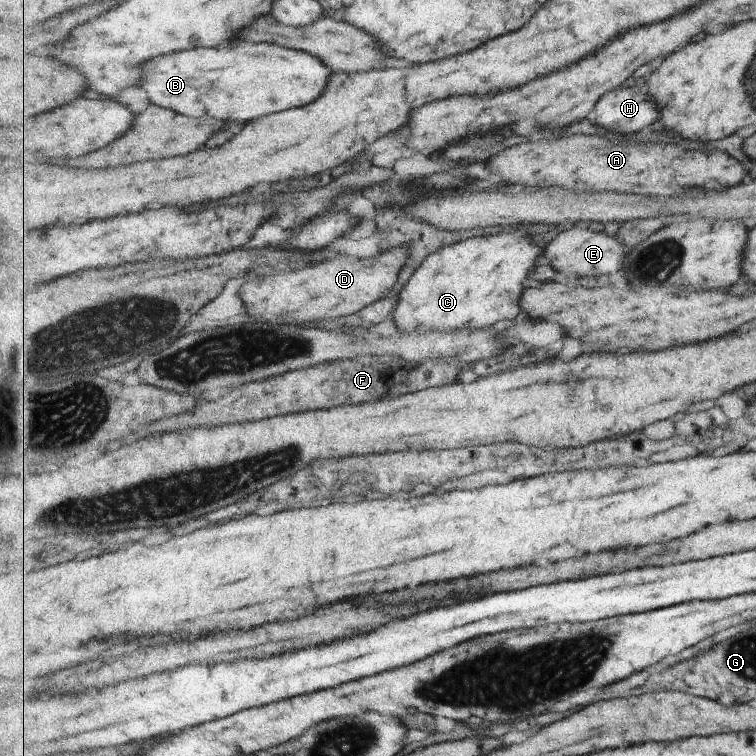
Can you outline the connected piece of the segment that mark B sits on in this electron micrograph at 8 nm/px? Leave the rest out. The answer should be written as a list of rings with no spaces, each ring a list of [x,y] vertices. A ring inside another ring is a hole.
[[[237,40],[233,44],[221,44],[215,48],[197,48],[184,50],[169,56],[157,56],[145,62],[145,80],[141,80],[141,90],[147,93],[148,101],[159,104],[163,108],[190,116],[211,116],[217,120],[243,120],[251,122],[259,116],[267,116],[273,112],[281,112],[287,108],[305,106],[317,100],[331,76],[331,70],[315,56],[291,48],[281,48],[275,44],[251,44]]]

